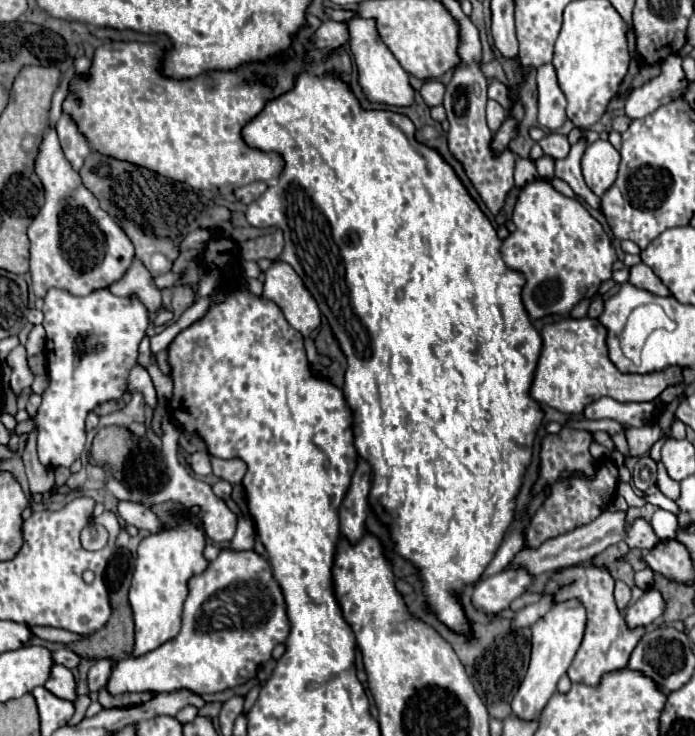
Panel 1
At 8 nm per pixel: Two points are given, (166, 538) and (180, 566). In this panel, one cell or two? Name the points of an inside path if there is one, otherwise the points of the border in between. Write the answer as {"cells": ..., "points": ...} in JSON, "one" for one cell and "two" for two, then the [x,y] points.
{"cells":"one","points":[[178,554]]}

